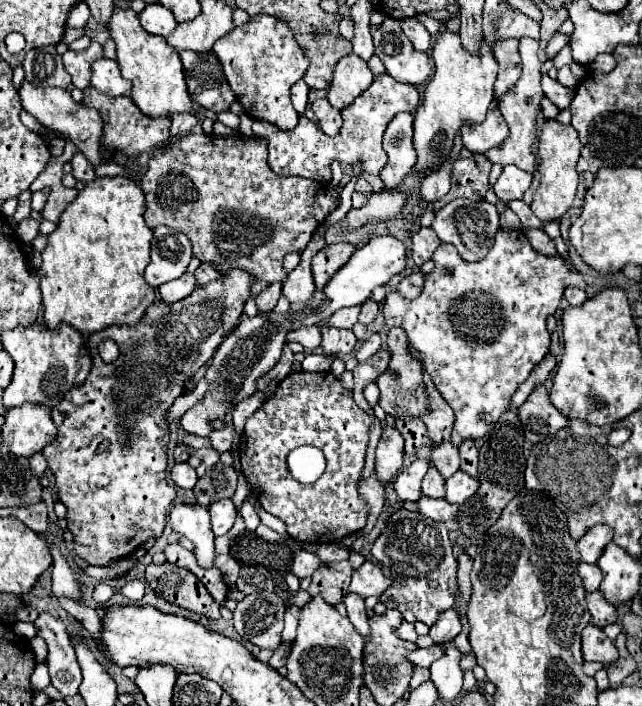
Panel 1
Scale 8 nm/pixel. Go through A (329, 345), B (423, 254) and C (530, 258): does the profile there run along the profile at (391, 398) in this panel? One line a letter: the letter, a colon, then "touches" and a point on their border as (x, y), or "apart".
A: apart
B: apart
C: touches (404, 331)

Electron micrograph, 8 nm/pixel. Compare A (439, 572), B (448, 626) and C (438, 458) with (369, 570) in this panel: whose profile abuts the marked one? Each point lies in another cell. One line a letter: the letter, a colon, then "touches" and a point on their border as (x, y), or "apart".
A: touches (385, 589)
B: apart
C: apart

